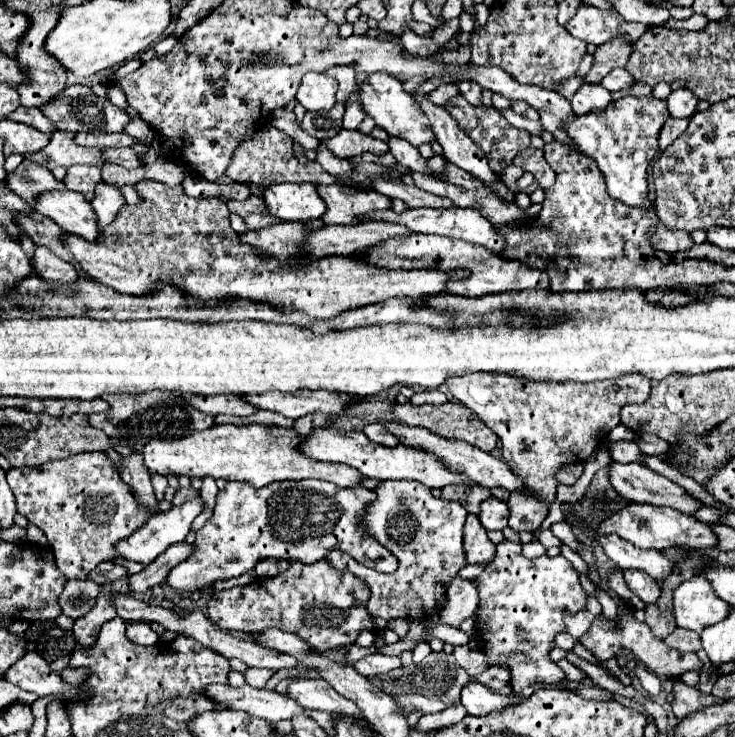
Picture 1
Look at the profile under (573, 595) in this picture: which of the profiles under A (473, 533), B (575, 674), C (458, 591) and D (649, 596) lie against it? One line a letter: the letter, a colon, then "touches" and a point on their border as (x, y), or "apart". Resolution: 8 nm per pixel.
A: touches (494, 556)
B: touches (561, 669)
C: touches (478, 598)
D: apart

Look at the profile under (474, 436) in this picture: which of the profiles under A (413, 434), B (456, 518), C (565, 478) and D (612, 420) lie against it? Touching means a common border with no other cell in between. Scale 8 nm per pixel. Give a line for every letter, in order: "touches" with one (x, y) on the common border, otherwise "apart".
A: touches (443, 437)
B: apart
C: apart
D: touches (480, 419)

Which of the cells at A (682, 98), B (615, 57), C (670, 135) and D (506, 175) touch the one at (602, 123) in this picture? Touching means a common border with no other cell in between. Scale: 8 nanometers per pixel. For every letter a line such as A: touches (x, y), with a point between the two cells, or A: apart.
A: touches (667, 108)
B: apart
C: touches (659, 134)
D: apart

